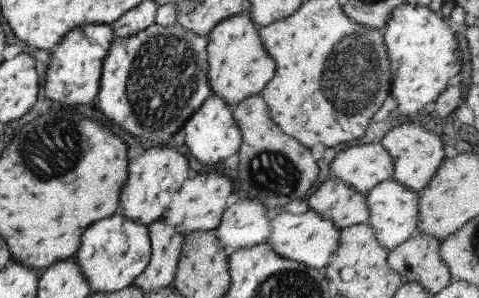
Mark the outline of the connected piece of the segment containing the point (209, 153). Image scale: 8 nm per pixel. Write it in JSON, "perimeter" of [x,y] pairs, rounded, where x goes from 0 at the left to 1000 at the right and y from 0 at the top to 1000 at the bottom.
{"perimeter":[[[438,315],[380,423],[384,483],[415,544],[449,550],[497,510],[505,470],[499,426],[484,393],[484,366],[486,356],[457,336],[457,322]]]}

